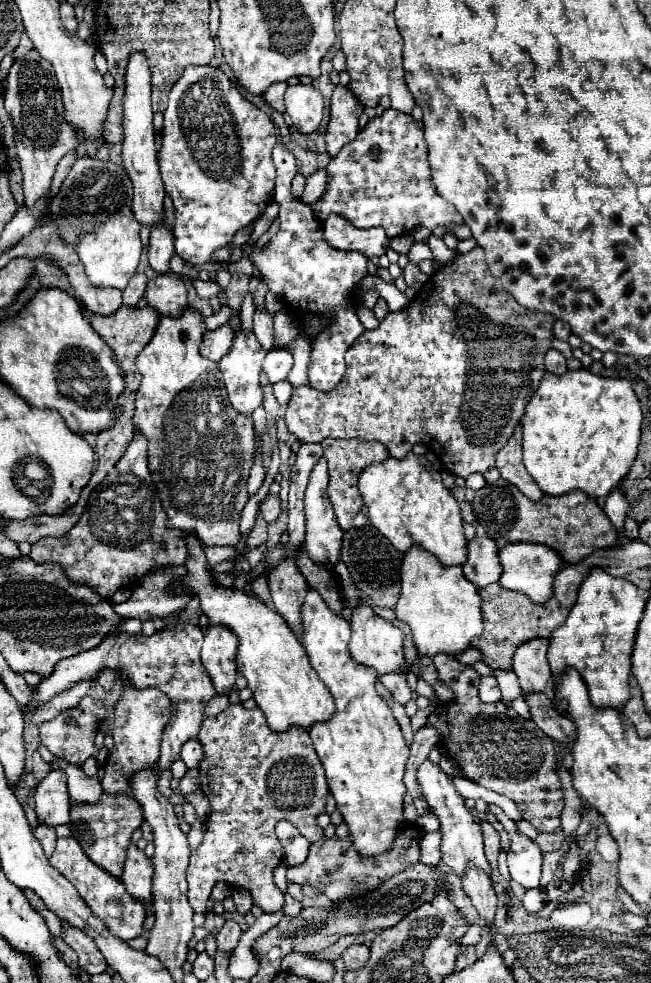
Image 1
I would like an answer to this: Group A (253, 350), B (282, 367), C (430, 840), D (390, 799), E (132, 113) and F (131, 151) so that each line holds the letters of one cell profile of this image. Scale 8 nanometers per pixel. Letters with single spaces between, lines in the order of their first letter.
A
B
C
D
E F

